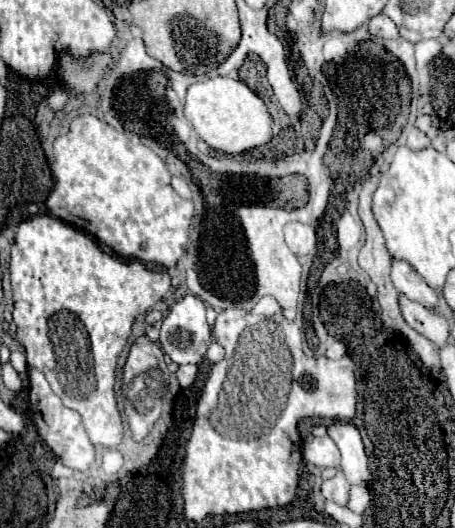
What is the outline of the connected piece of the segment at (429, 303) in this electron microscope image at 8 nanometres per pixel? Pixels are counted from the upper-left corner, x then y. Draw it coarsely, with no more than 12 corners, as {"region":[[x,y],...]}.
{"region":[[391,259],[395,289],[429,309],[437,293],[401,259]]}

